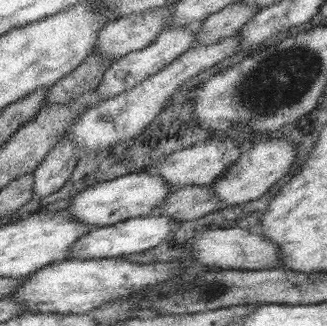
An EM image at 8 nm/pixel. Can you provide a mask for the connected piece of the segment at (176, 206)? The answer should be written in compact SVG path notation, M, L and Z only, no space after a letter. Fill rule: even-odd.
M185 186L172 190L164 204L154 213L177 221L196 220L210 212L224 209L222 199L208 186Z

